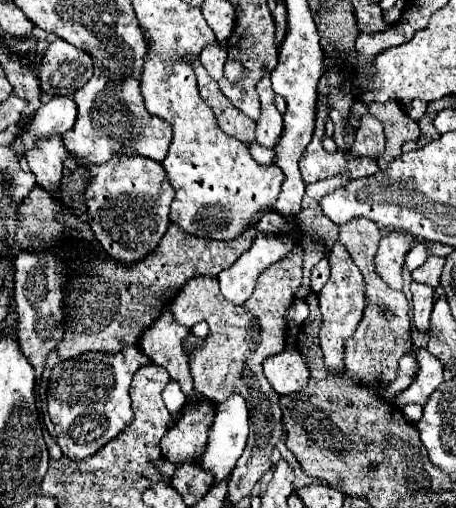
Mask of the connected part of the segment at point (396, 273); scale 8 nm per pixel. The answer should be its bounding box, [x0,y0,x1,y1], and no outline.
[376,230,416,290]

